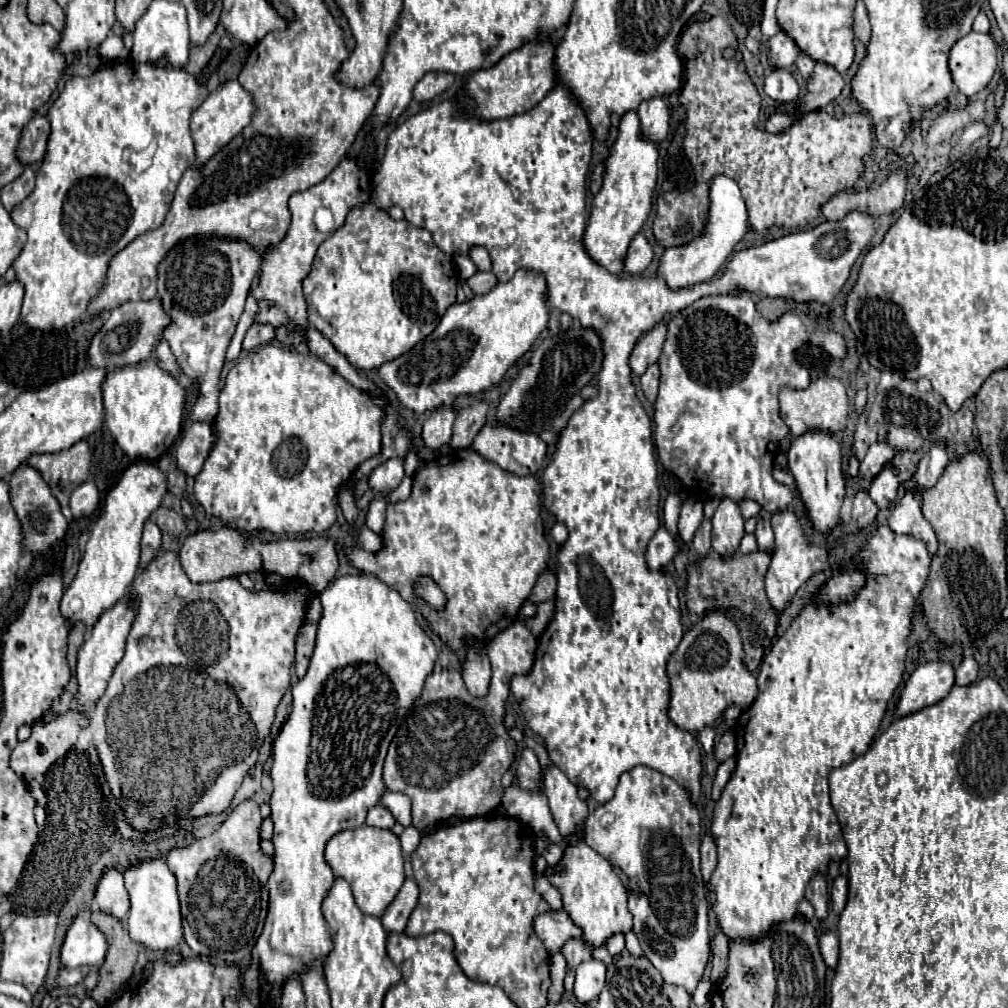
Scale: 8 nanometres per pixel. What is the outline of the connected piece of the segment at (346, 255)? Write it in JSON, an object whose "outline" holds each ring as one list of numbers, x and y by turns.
{"outline":[[374,204,350,210,346,224,320,244,312,272,302,284,310,326,318,328,334,348,360,370,378,368,380,364,412,350,420,340,434,332,448,306,456,302,456,272,452,258,438,250,432,234,406,220,392,220,388,212]]}

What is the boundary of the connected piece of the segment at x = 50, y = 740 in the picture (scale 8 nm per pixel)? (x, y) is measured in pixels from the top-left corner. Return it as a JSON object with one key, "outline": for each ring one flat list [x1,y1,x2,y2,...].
{"outline":[[70,708,66,714,58,716,56,720,48,722,48,724,42,724,42,722,36,722,32,726,32,734,28,740,24,742,18,742,18,746,12,750,12,756,10,756,10,768,24,780,32,780,40,774,46,774,48,768,60,760,76,742,78,738,78,732,82,726,88,724,88,716,80,714,76,708]]}

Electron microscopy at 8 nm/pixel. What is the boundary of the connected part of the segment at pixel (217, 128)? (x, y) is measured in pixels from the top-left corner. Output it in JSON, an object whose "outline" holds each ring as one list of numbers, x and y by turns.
{"outline":[[230,80,222,86,218,86,216,92,212,92,204,104,192,114,192,138,196,144,196,166,202,166,202,162,208,162,218,150,222,150,236,134,242,132,252,120,254,114,254,102,252,96,238,84,238,80]]}

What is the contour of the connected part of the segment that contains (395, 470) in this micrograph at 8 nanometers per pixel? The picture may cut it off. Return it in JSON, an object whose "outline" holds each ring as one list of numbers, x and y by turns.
{"outline":[[390,458,384,464,380,464,374,472,372,478,368,478,368,484,374,492,392,492,400,480,404,478,404,460,402,458]]}

